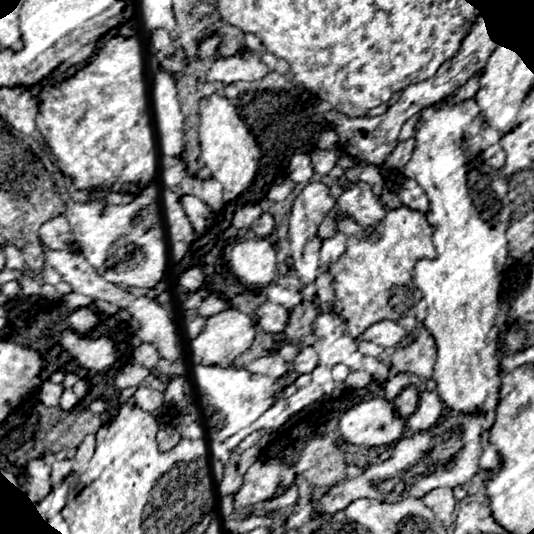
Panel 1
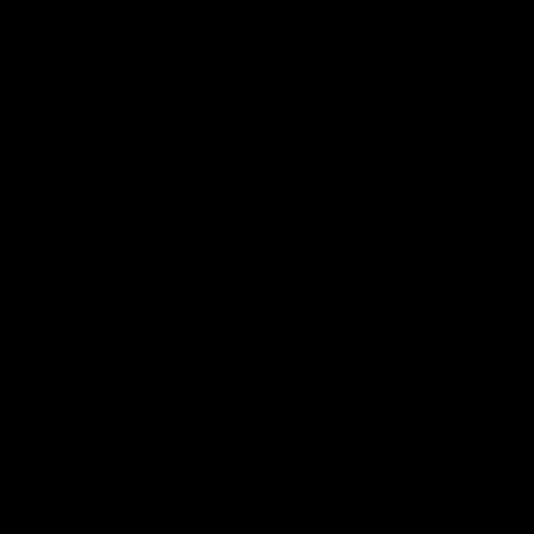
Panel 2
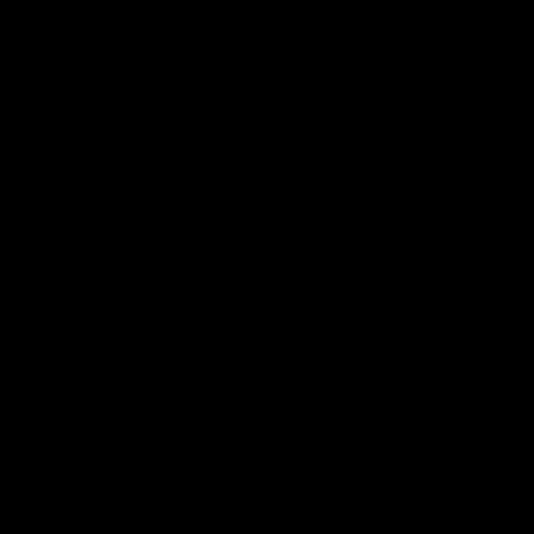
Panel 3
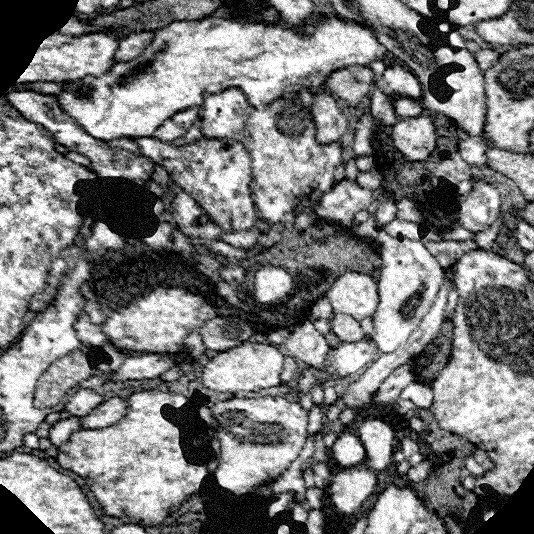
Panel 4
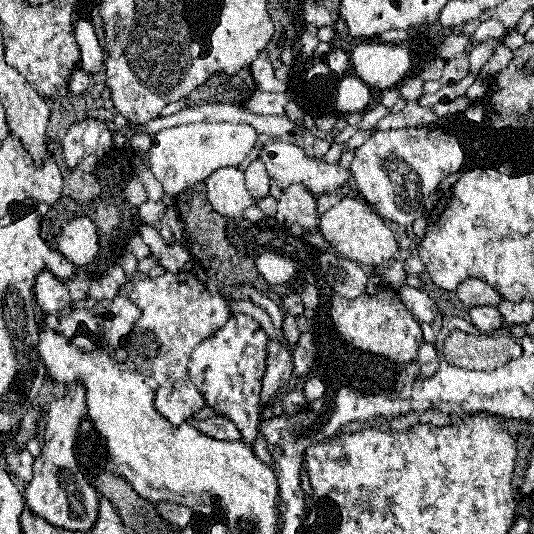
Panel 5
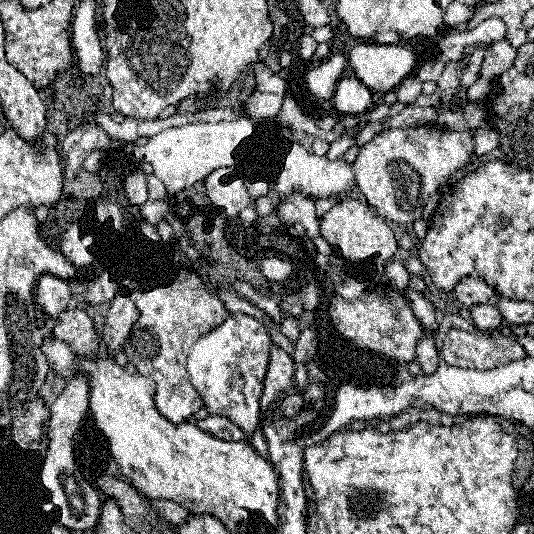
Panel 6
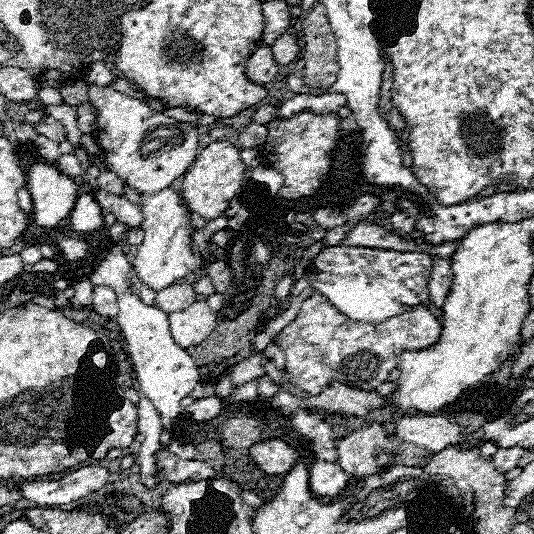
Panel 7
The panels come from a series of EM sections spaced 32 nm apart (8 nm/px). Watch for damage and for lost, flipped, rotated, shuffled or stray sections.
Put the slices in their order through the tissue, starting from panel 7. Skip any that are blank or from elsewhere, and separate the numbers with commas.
7, 6, 5, 4, 1

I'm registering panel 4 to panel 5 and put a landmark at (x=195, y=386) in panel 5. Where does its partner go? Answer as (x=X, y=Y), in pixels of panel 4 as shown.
(x=225, y=136)

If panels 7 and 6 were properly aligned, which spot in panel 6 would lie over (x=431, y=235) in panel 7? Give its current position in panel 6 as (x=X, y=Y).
(x=274, y=431)

